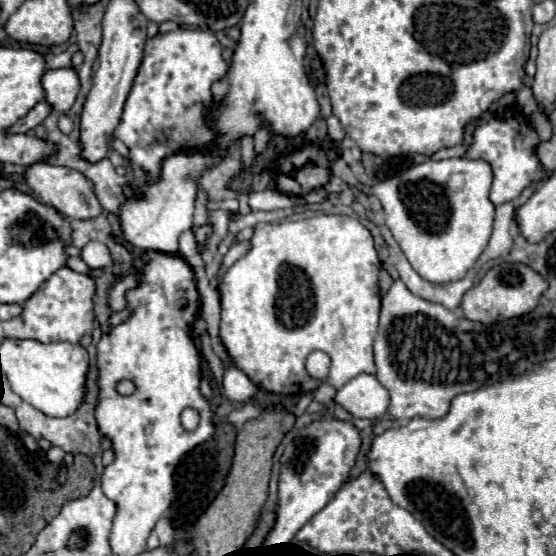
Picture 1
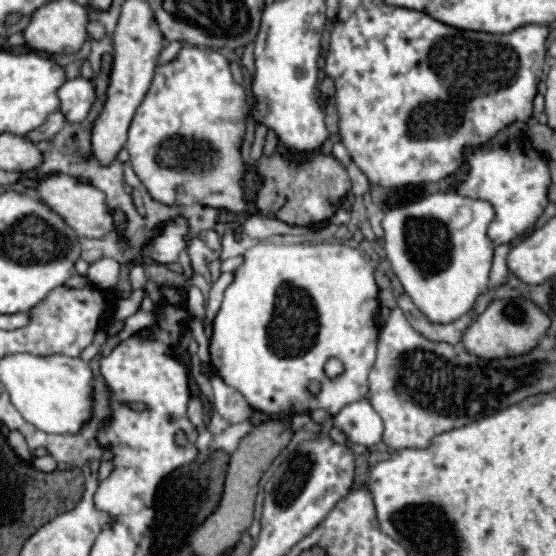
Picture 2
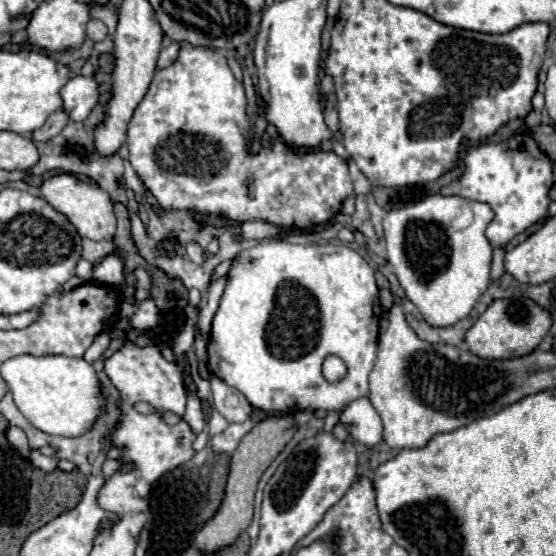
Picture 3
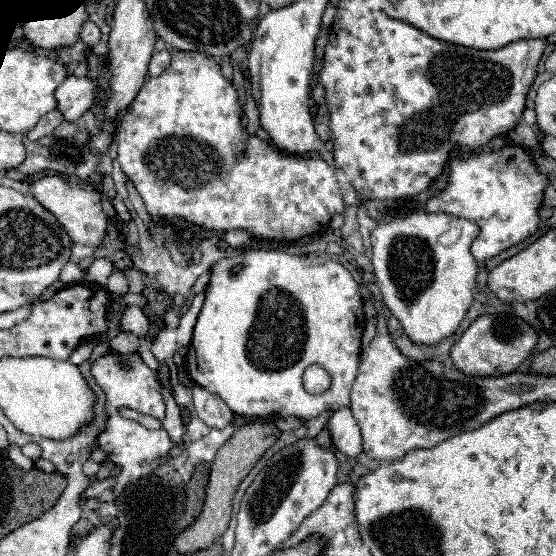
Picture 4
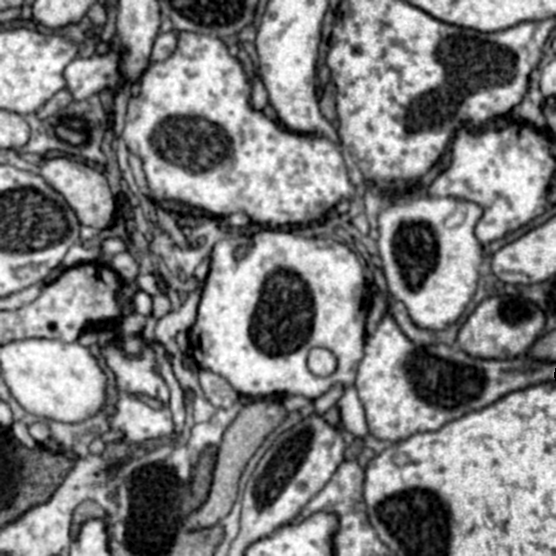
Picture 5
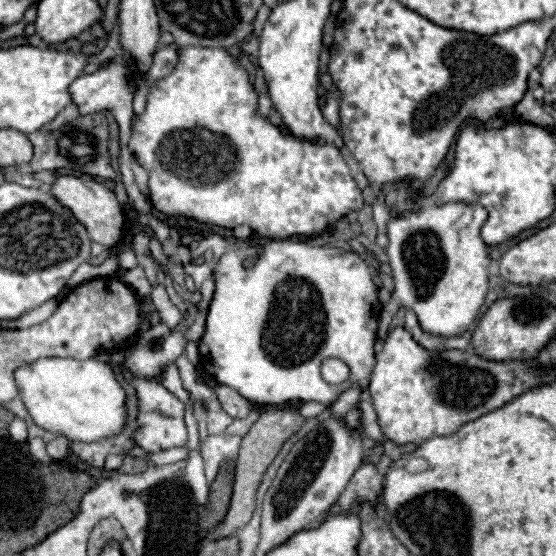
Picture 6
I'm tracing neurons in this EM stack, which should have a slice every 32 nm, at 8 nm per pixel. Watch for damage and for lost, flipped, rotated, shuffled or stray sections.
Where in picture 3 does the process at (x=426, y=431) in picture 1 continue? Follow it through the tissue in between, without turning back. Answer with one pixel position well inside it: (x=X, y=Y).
(x=510, y=516)

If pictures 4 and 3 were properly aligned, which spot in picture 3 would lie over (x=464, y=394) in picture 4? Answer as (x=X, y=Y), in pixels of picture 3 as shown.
(x=483, y=378)

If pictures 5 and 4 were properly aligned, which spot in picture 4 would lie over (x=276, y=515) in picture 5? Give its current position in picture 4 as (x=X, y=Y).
(x=271, y=533)

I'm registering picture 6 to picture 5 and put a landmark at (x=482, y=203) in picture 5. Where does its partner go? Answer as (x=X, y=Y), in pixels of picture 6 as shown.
(x=489, y=205)

